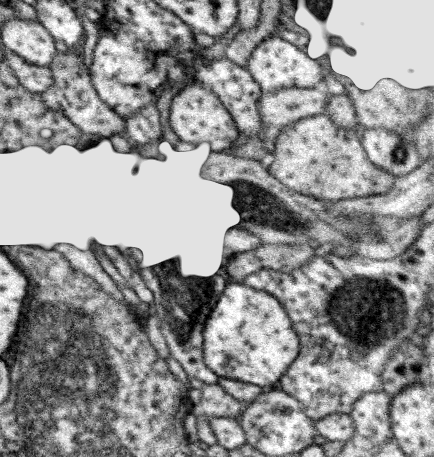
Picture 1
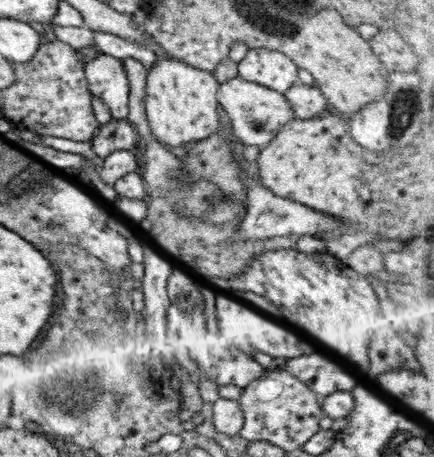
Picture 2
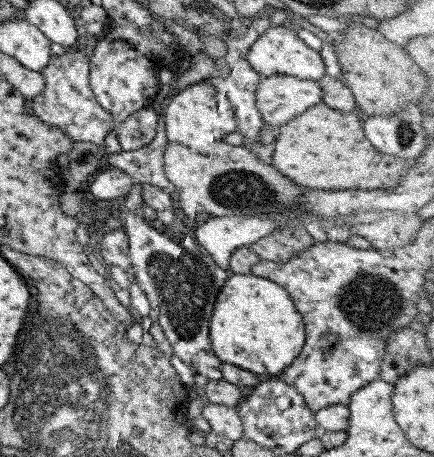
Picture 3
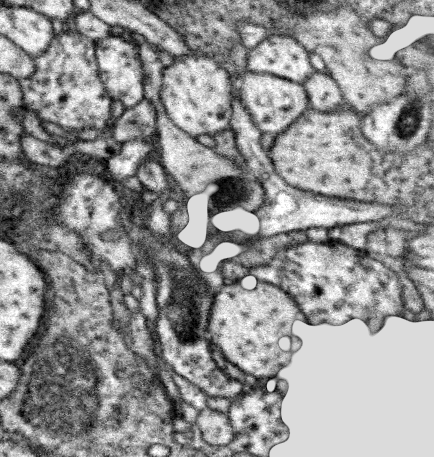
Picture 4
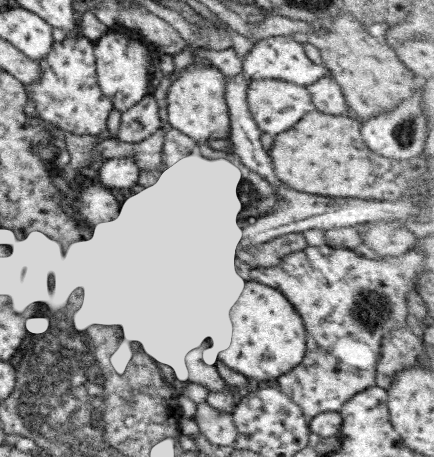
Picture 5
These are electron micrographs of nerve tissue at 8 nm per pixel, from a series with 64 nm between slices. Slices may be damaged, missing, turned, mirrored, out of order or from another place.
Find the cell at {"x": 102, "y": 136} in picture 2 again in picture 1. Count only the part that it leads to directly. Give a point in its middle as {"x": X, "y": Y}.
{"x": 143, "y": 127}

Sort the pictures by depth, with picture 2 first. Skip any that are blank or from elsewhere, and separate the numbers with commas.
2, 4, 5, 3, 1

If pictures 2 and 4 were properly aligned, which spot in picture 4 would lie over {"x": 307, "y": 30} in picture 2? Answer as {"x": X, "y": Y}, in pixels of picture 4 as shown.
{"x": 320, "y": 20}

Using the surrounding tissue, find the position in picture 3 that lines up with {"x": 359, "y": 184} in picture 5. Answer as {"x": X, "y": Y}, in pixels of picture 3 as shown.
{"x": 362, "y": 176}

